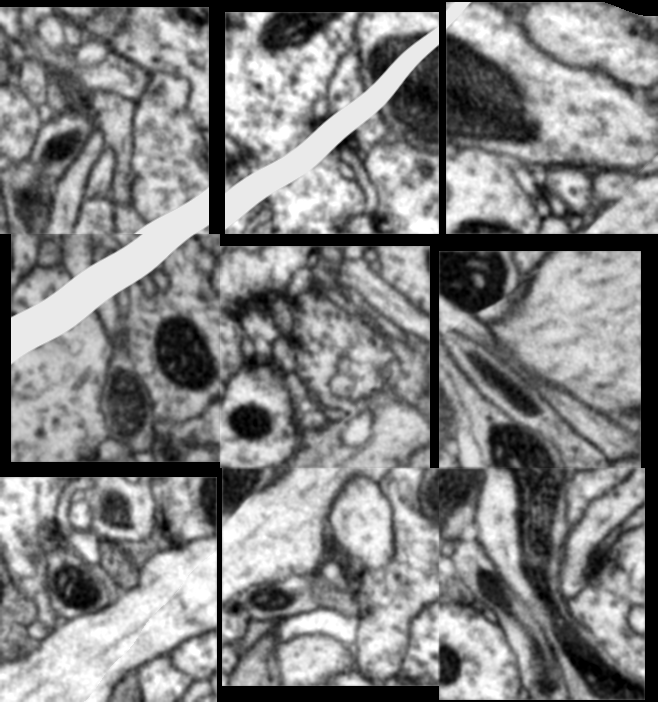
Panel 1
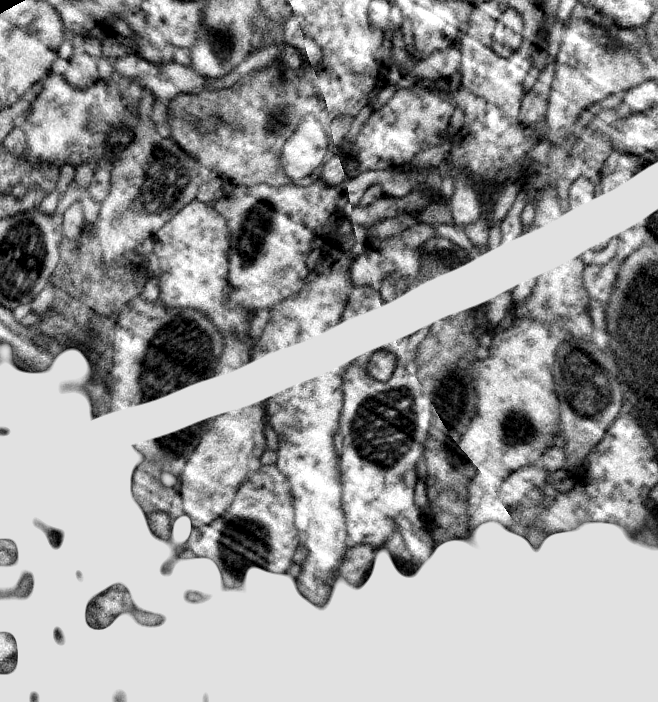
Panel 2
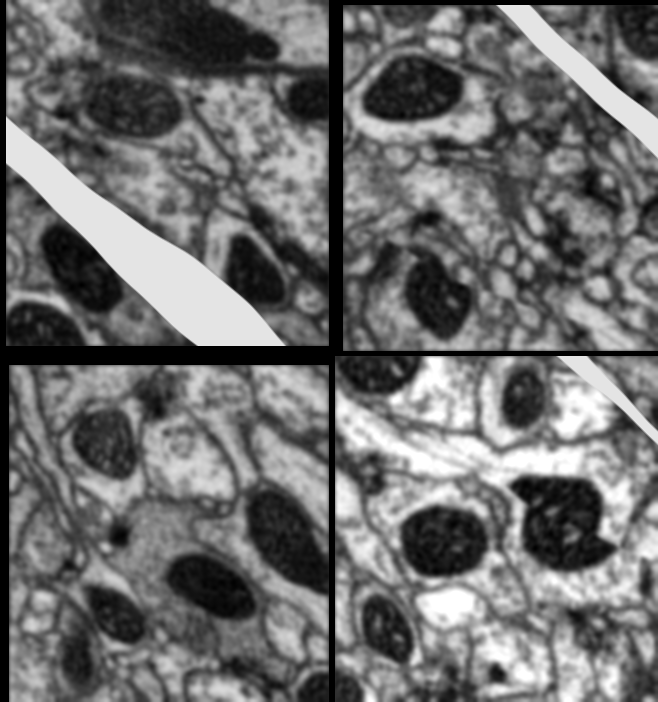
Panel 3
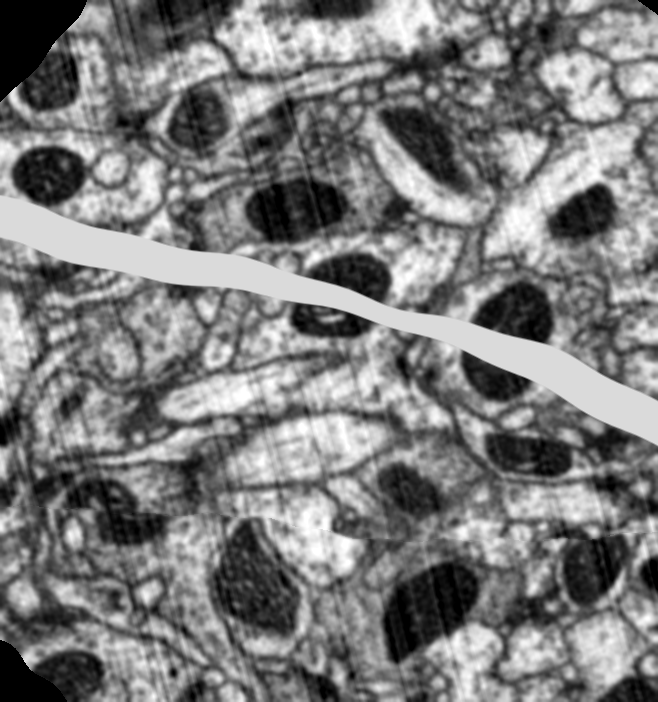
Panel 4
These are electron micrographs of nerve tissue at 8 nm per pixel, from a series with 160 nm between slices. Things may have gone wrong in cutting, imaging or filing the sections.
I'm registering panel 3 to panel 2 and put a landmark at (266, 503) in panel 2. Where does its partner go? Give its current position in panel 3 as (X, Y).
(405, 507)

